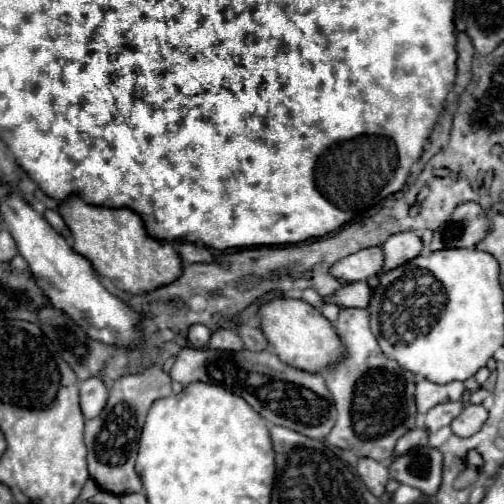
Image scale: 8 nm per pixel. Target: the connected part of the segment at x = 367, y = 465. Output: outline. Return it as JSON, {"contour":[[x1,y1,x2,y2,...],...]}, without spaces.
{"contour":[[367,457,359,459,359,465,357,465,357,473,359,477,363,479,363,483,367,485,367,489,375,495,375,497,381,497,385,493,385,485,389,481,389,469,385,463,379,463,379,461,371,461]]}

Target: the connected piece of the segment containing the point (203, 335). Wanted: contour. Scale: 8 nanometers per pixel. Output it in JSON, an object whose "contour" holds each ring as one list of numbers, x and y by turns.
{"contour":[[191,325,189,327,189,343,193,347,203,349,203,347,207,347,209,339,211,339,211,331,205,325]]}

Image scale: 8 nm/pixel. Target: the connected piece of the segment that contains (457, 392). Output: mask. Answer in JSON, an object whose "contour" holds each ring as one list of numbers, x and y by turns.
{"contour":[[427,379,417,381,417,391,415,391,415,401,417,401,417,411,427,413,439,403,449,403,449,401,459,401,465,393,465,385,461,381,453,381,447,385,437,385]]}

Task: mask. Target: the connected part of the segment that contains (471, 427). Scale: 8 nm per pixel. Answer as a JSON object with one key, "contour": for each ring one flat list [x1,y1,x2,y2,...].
{"contour":[[467,405,459,417,451,423,451,429,459,437,471,437,487,421,487,409,483,405]]}

